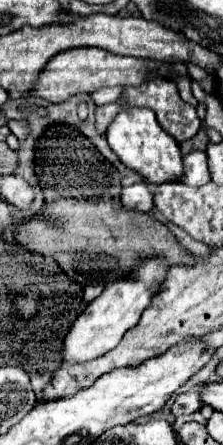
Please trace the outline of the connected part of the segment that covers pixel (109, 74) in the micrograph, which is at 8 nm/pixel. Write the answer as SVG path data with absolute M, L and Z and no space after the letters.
M94 47L68 49L68 51L54 55L46 63L46 67L42 69L42 73L32 89L32 95L42 97L50 103L64 103L78 93L94 93L100 87L114 87L114 85L118 85L118 87L134 85L136 87L144 81L146 75L166 75L166 69L170 67L170 65L162 63L160 71L148 71L146 61L148 59L122 57L122 55L114 55L114 53L108 53L104 49L94 49Z

